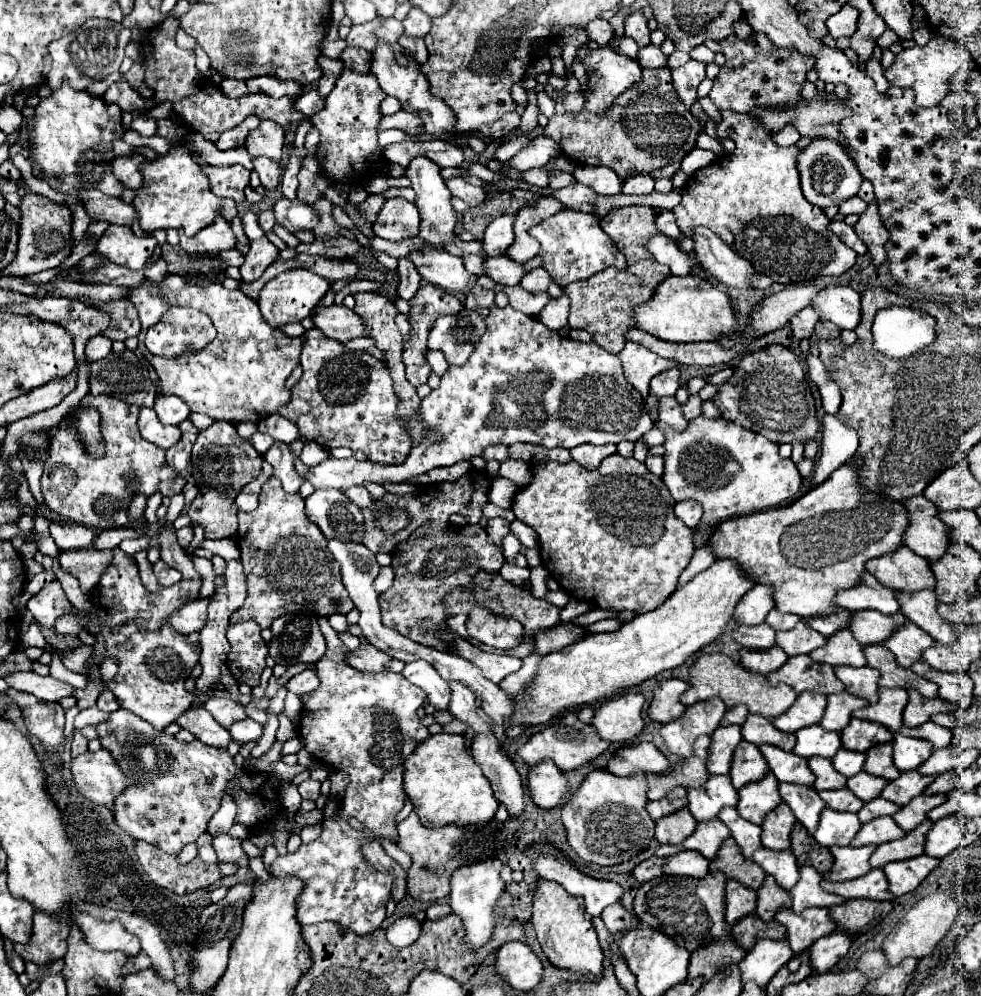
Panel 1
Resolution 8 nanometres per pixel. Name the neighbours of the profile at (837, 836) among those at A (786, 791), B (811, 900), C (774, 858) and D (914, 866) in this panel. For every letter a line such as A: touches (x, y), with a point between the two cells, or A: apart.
A: touches (819, 818)
B: apart
C: apart
D: apart

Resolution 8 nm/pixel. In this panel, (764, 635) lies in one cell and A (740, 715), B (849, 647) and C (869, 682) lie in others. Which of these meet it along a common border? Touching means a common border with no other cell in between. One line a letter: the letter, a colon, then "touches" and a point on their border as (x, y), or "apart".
A: apart
B: apart
C: apart

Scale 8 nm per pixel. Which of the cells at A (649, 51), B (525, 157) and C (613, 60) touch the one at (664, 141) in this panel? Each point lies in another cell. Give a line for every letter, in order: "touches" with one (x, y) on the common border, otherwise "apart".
A: touches (652, 67)
B: touches (551, 139)
C: touches (614, 97)

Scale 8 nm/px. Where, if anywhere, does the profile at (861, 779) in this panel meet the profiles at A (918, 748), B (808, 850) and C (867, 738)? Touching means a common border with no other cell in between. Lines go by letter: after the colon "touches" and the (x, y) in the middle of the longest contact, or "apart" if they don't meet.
A: apart
B: apart
C: apart

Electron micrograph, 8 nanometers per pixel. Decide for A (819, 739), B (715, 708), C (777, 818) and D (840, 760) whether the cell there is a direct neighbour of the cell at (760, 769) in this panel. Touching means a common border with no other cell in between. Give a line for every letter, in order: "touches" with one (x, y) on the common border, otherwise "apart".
A: apart
B: apart
C: apart
D: apart

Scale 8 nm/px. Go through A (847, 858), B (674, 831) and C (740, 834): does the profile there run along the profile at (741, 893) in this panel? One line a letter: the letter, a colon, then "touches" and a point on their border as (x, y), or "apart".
A: apart
B: apart
C: apart

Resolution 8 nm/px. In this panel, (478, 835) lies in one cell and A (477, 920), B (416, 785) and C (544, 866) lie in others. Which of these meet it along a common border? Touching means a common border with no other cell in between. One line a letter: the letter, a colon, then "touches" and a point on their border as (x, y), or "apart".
A: touches (462, 867)
B: touches (446, 823)
C: apart

